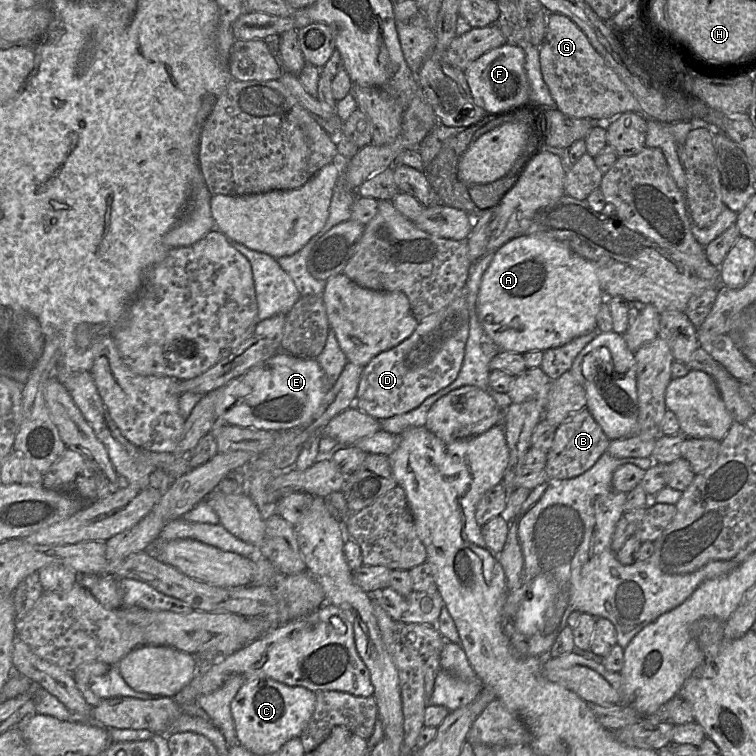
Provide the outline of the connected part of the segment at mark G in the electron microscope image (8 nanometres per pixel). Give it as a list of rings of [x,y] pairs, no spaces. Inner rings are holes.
[[[548,14],[547,32],[539,47],[539,59],[543,80],[557,109],[563,114],[596,122],[608,122],[626,112],[644,115],[637,99],[567,16]]]

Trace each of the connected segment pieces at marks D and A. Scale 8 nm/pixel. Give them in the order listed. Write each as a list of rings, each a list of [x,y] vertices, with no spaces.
[[[465,290],[444,309],[420,321],[414,332],[397,346],[376,355],[364,366],[354,401],[354,407],[378,420],[407,413],[429,396],[450,385],[461,369],[469,335],[469,313]]]
[[[550,237],[514,238],[495,253],[477,298],[479,321],[502,351],[525,354],[563,346],[597,329],[596,317],[606,295],[595,265]]]

